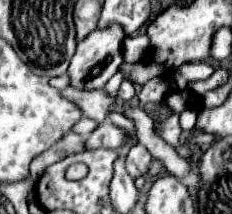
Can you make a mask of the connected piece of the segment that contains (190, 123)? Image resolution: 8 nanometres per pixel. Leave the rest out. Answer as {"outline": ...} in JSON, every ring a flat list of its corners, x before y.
{"outline":[[189,106,187,108,187,111,183,112,180,115,180,126,183,128,183,130,185,130,185,132,187,132,187,130,193,130,198,114,196,110,199,110,196,108,196,106]]}

